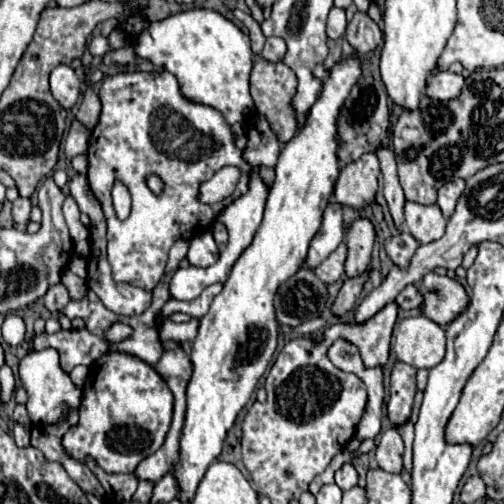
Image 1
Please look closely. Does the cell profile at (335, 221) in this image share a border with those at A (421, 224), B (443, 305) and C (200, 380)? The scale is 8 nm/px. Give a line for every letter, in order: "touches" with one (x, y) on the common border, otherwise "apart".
A: apart
B: apart
C: touches (317, 232)

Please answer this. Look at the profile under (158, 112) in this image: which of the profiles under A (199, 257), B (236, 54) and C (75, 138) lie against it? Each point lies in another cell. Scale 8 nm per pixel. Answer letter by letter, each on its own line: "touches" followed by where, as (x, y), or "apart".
A: touches (199, 235)
B: touches (192, 99)
C: touches (88, 141)

